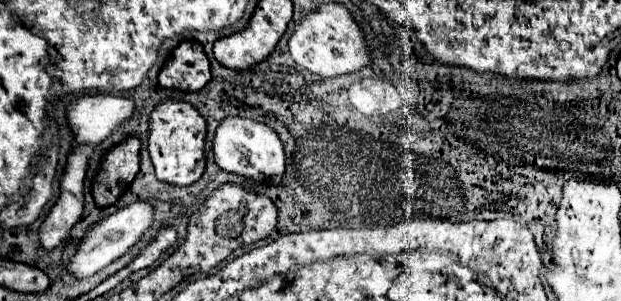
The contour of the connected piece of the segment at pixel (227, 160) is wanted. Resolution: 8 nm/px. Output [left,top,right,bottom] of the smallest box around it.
[213,117,285,183]

